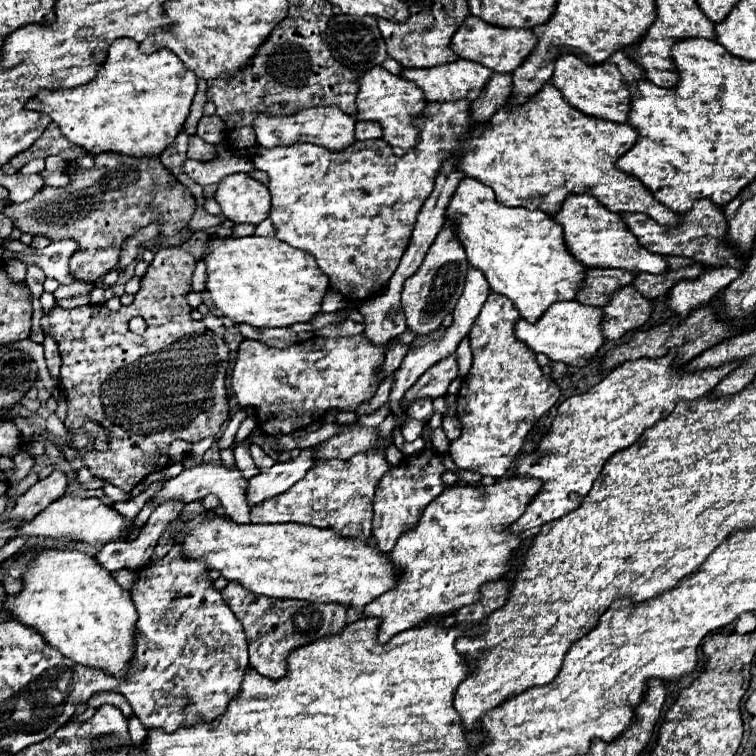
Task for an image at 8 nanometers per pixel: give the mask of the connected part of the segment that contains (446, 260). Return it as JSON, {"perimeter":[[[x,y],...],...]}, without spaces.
{"perimeter":[[[443,228],[439,236],[435,238],[435,242],[431,244],[415,276],[411,276],[411,280],[407,280],[407,284],[403,286],[401,306],[405,310],[407,330],[415,332],[417,336],[427,336],[433,330],[437,330],[443,318],[453,312],[463,292],[467,270],[469,270],[469,264],[467,264],[467,258],[463,256],[463,248],[459,248],[459,240],[455,240],[455,232],[451,232],[451,228]]]}

